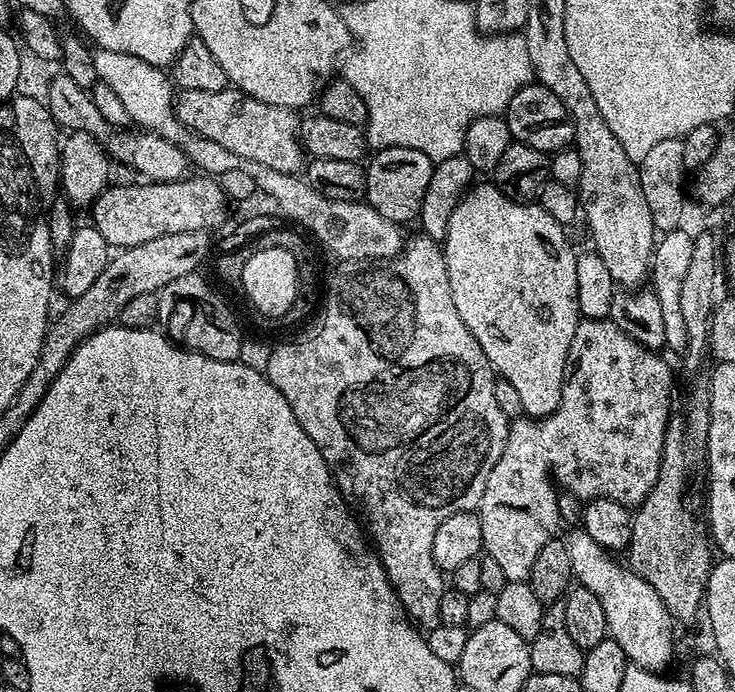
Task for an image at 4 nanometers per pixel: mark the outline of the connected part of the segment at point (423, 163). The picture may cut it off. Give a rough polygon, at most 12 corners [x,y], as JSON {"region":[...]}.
{"region":[[381,148],[366,164],[367,204],[396,225],[420,215],[434,162]]}

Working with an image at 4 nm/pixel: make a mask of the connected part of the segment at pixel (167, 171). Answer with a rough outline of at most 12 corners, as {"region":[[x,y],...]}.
{"region":[[57,74],[46,103],[61,129],[90,134],[148,182],[179,180],[187,154],[157,132],[120,132]]}

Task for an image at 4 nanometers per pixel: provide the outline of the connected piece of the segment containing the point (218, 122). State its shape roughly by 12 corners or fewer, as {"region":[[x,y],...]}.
{"region":[[235,86],[185,88],[197,136],[272,170],[305,163],[301,117]]}

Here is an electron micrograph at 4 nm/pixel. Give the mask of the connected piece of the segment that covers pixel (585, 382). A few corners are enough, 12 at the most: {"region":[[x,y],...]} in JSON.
{"region":[[613,320],[574,330],[562,398],[511,421],[478,515],[527,581],[581,501],[658,482],[672,368]]}

